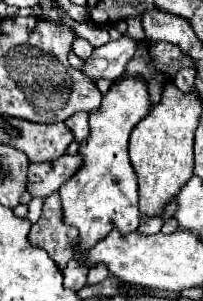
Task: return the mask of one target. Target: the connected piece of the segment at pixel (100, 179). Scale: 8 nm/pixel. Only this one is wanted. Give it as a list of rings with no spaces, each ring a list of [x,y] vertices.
[[[124,78],[116,86],[112,84],[110,92],[102,98],[102,106],[98,112],[90,114],[90,136],[86,142],[80,144],[80,154],[84,158],[82,168],[60,188],[62,206],[64,206],[64,220],[70,226],[80,230],[80,248],[88,250],[98,240],[102,240],[110,230],[118,228],[122,234],[134,232],[140,224],[140,210],[138,210],[138,190],[136,190],[136,174],[128,158],[128,138],[132,128],[150,112],[150,98],[146,94],[146,82],[140,78]]]

